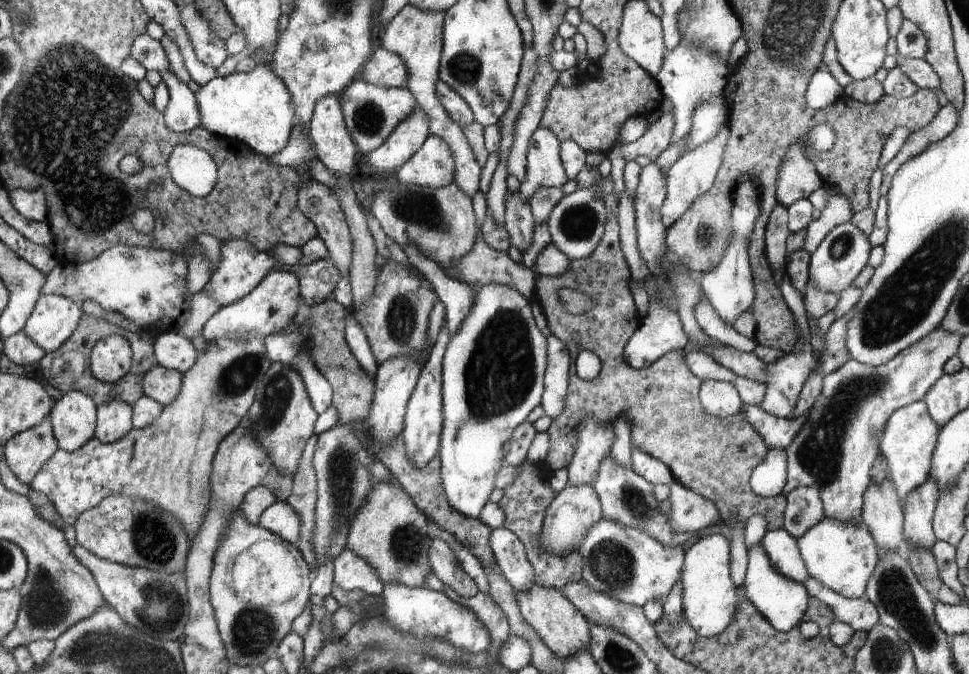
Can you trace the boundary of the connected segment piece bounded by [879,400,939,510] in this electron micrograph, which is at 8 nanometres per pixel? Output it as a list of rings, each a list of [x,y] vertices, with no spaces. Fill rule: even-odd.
[[[923,400],[895,410],[888,418],[879,447],[882,456],[888,462],[888,470],[890,470],[888,477],[892,480],[896,494],[902,502],[902,510],[906,508],[906,496],[928,480],[932,452],[936,448],[938,432],[939,428],[928,414]]]

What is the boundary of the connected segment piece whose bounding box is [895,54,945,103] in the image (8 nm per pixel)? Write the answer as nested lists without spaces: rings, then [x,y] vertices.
[[[895,56],[897,67],[907,74],[919,89],[934,90],[941,103],[945,102],[945,95],[940,87],[940,79],[934,69],[922,59],[906,58],[906,56]]]

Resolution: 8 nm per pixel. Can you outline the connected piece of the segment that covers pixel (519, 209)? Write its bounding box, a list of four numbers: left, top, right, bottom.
[504,190,534,253]

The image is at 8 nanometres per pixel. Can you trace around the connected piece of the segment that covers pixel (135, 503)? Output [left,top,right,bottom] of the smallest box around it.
[73,494,191,574]

